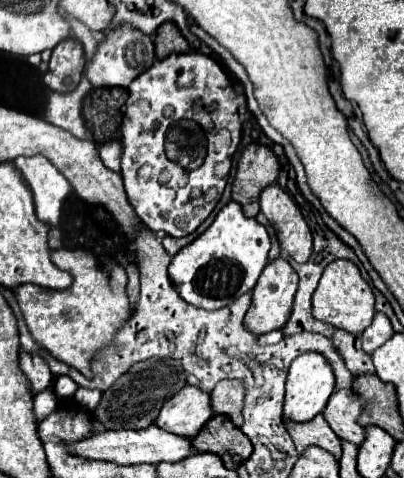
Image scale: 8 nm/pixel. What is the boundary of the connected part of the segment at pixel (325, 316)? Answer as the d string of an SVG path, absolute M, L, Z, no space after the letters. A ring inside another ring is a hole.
M340 260L340 262L332 262L332 266L324 270L320 284L312 294L312 314L320 322L326 322L334 328L342 328L352 334L366 330L366 326L374 318L374 294L370 286L364 282L364 278L360 276L356 264L352 264L350 260Z

